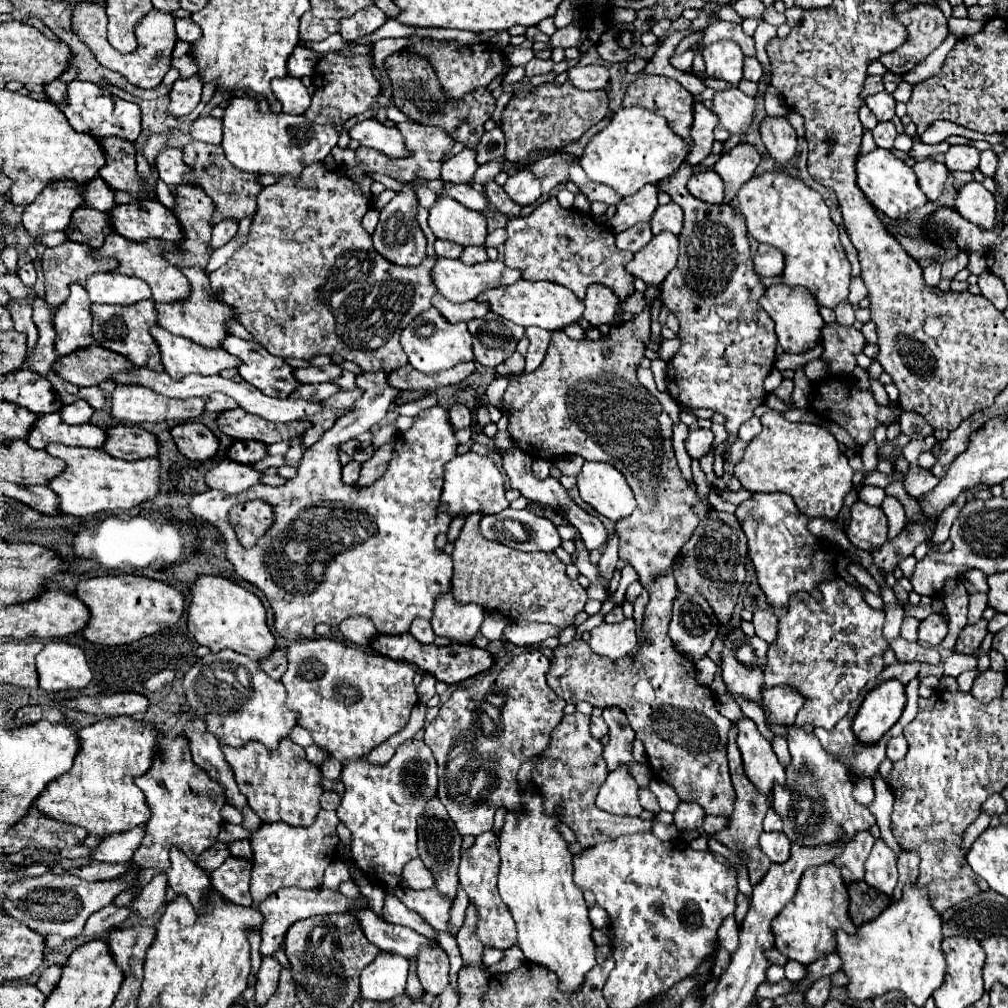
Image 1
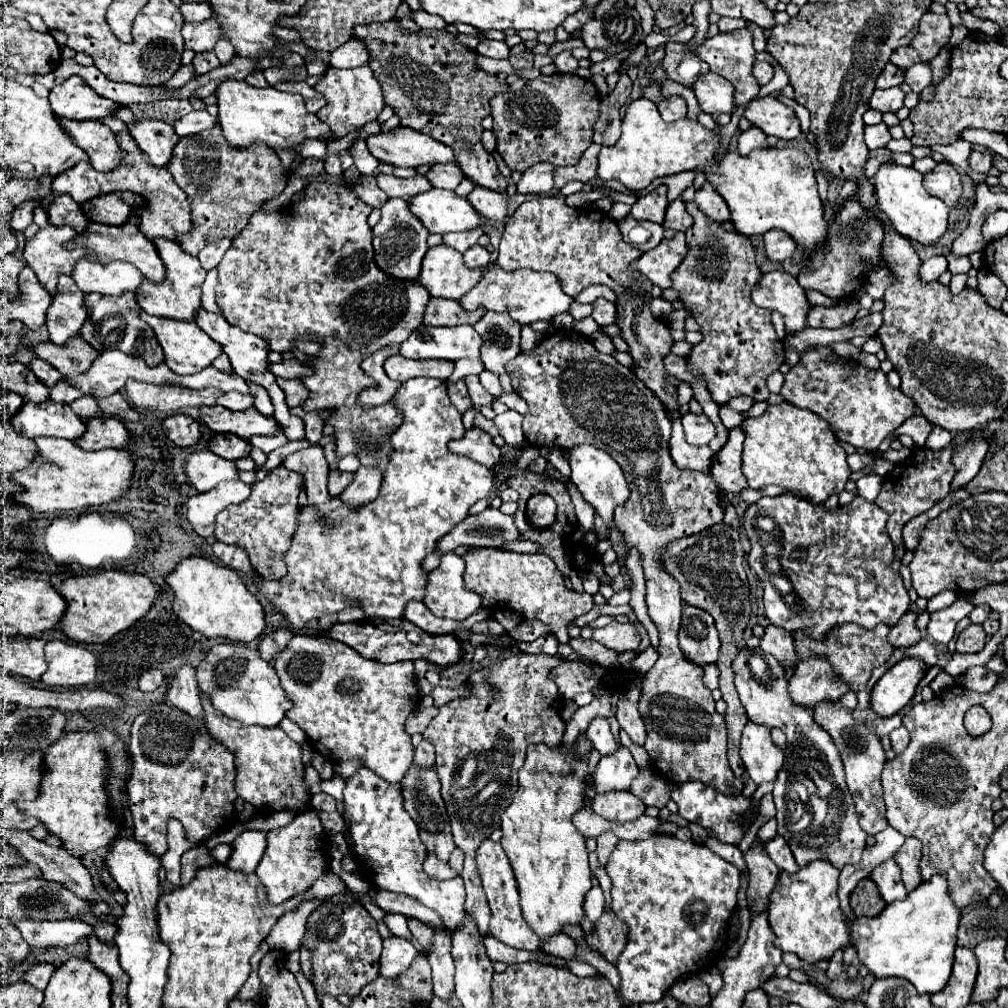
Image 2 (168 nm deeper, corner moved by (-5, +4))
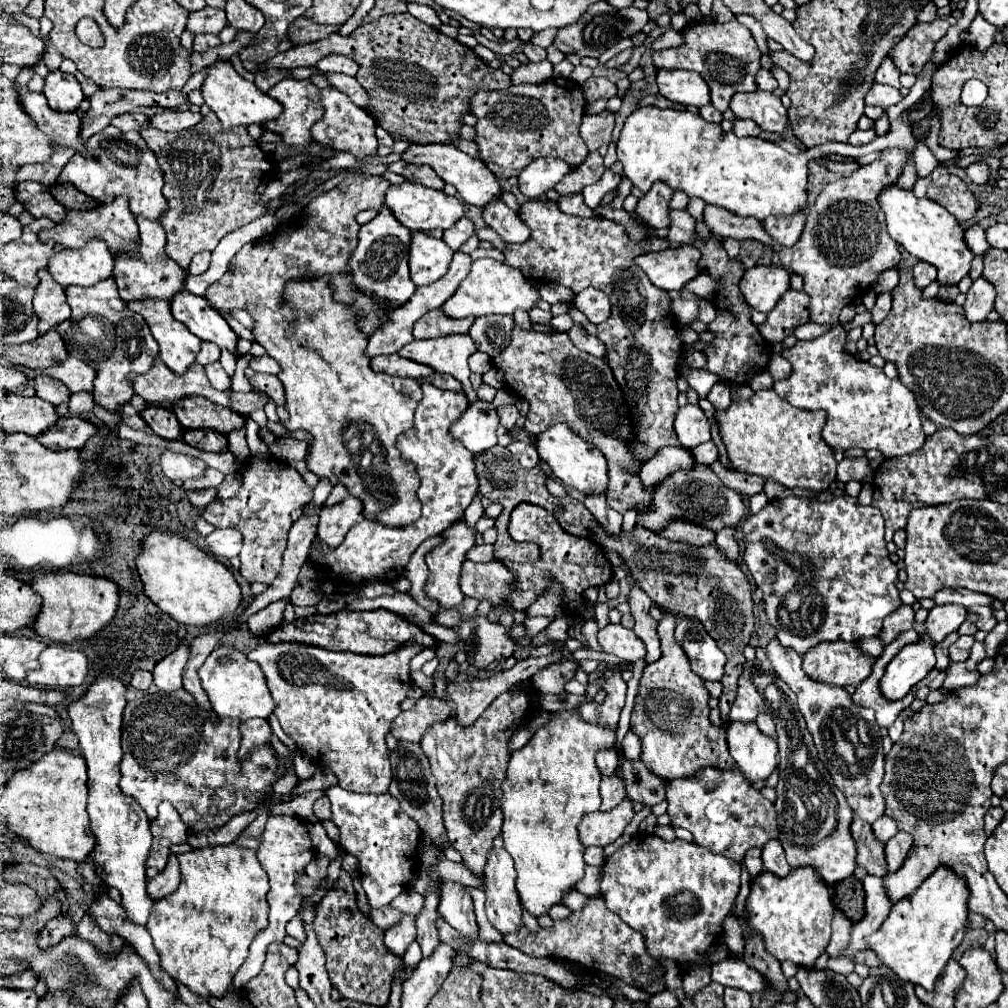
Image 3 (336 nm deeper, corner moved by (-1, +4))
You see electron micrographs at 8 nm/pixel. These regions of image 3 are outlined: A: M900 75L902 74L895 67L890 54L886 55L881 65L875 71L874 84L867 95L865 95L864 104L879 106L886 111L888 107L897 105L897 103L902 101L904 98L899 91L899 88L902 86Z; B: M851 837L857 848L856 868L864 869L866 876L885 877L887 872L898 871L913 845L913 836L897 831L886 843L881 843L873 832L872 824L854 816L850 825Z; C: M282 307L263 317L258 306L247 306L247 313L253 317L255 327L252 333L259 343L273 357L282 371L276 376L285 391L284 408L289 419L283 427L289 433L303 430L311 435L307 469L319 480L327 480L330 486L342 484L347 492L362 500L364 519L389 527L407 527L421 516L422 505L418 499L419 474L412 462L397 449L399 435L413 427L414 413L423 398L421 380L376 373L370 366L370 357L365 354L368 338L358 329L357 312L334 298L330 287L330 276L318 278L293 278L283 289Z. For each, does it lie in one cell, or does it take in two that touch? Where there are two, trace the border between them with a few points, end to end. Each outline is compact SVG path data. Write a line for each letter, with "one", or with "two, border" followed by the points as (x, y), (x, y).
A: two, border (874, 82), (890, 84), (898, 90)
B: two, border (884, 844), (883, 854), (888, 871)
C: one

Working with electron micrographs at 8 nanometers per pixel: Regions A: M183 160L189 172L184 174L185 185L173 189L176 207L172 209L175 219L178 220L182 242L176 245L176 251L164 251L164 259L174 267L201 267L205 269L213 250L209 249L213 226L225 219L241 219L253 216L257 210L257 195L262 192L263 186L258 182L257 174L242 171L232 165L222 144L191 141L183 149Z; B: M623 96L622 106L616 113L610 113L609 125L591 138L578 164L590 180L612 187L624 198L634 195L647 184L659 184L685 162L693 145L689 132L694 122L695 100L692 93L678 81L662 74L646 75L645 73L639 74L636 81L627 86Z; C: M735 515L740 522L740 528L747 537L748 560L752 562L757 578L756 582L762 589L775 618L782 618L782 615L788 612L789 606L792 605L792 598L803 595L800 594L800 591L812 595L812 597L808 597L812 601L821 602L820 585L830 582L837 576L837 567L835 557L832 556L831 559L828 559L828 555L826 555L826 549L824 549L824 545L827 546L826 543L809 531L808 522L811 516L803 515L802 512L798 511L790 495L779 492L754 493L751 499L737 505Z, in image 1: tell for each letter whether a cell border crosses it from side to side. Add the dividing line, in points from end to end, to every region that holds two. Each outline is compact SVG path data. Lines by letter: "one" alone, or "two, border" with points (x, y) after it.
A: two, border (185, 184), (199, 186), (211, 200), (213, 213), (209, 223), (212, 226)
B: two, border (622, 106), (640, 104), (652, 110), (690, 146)
C: one

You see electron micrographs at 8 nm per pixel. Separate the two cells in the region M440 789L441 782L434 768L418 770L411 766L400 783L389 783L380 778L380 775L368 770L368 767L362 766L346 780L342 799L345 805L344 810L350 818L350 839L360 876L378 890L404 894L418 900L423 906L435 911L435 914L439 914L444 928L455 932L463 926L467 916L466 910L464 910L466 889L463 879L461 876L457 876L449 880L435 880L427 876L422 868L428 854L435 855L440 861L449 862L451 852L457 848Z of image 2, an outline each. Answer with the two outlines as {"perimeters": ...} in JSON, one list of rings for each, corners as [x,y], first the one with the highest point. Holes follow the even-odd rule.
{"perimeters":[[[[362,766],[346,780],[342,794],[344,810],[350,818],[350,839],[360,876],[378,890],[411,896],[439,914],[444,928],[458,931],[467,916],[464,910],[464,881],[461,876],[435,880],[423,872],[423,862],[428,854],[417,823],[405,810],[401,782],[389,783],[368,770],[368,767]]],[[[411,766],[407,770],[405,778],[401,780],[401,789],[405,810],[417,823],[421,841],[426,847],[426,853],[435,855],[440,861],[449,862],[451,852],[457,848],[457,844],[453,839],[449,815],[440,792],[441,782],[435,769],[418,770]]]]}

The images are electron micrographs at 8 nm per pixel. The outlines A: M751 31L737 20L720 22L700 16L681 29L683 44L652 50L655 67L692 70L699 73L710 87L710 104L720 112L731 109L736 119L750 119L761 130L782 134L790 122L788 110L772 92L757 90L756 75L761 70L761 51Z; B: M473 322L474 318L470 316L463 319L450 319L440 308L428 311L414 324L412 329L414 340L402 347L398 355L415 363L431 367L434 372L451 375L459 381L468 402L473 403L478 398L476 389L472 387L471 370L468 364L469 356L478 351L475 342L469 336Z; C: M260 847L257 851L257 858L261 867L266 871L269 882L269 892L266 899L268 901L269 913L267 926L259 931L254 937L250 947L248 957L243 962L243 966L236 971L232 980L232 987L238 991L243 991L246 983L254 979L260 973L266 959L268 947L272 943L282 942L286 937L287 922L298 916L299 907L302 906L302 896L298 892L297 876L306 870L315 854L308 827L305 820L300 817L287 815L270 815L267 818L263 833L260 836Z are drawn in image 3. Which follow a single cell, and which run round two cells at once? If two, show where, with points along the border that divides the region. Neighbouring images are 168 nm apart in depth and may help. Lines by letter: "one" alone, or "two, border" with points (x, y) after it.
A: two, border (756, 90), (737, 92), (730, 99), (728, 103), (729, 108)
B: two, border (468, 334), (453, 333), (435, 338), (414, 339)
C: one

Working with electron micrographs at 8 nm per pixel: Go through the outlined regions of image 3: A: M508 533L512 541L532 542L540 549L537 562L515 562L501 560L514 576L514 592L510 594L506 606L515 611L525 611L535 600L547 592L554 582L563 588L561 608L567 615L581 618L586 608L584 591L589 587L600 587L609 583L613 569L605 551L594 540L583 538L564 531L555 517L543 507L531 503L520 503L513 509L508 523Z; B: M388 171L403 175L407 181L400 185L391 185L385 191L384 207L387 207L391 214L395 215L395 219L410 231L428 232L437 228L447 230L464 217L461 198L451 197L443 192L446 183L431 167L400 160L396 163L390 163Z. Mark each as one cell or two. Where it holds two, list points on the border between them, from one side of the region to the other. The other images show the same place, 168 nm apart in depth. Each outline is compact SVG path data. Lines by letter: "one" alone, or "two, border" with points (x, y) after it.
A: one
B: two, border (407, 181), (411, 180), (442, 190)

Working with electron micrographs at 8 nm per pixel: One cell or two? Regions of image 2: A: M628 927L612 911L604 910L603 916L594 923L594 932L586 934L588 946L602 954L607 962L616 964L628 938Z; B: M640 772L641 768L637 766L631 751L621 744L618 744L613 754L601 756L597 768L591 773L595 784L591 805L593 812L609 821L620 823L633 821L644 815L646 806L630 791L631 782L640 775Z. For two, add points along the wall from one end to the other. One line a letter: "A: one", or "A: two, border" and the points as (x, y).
A: one
B: two, border (629, 790), (609, 790), (605, 793), (595, 793)

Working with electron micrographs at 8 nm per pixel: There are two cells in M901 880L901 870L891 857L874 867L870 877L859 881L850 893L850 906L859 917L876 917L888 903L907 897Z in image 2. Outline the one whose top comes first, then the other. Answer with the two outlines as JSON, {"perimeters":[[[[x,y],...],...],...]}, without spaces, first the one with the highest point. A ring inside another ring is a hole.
{"perimeters":[[[[891,857],[874,867],[870,879],[876,883],[881,897],[888,903],[907,897],[908,892],[901,880],[901,870],[895,858]]],[[[870,877],[859,881],[850,893],[850,906],[859,917],[876,917],[887,906],[887,902],[881,897],[876,883]]]]}

